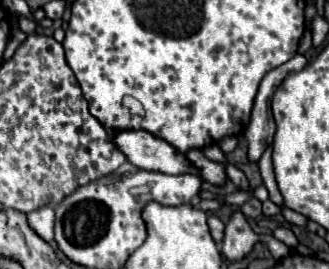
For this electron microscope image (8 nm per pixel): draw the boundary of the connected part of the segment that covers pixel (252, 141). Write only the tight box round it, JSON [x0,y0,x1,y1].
[244,54,306,162]

